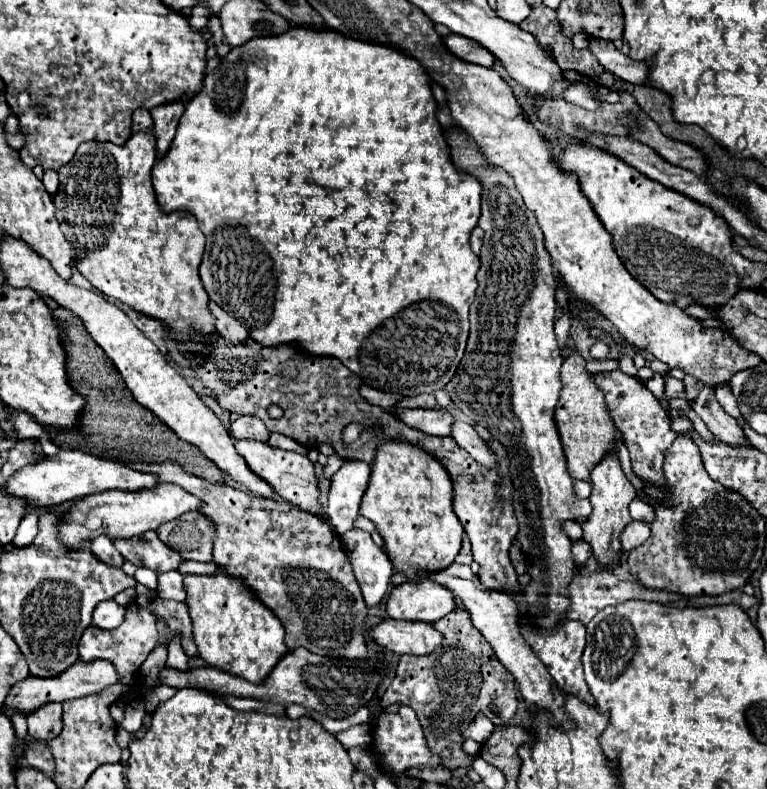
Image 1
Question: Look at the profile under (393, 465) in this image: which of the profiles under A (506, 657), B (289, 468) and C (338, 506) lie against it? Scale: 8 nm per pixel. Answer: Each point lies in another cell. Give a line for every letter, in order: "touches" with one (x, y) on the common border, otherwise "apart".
A: touches (440, 568)
B: apart
C: touches (366, 488)

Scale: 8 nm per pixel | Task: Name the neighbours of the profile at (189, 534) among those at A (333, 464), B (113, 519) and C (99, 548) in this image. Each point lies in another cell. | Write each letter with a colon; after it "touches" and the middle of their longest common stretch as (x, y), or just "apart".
A: apart
B: touches (176, 518)
C: apart

